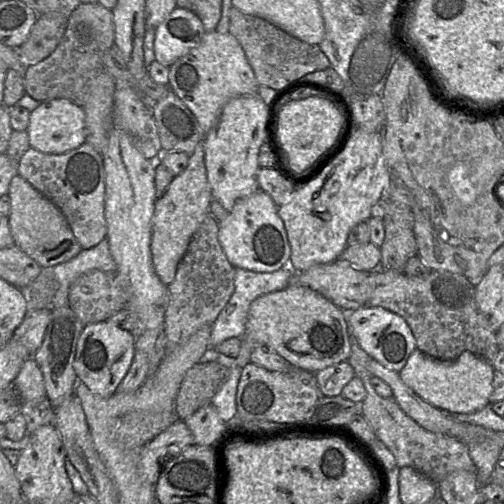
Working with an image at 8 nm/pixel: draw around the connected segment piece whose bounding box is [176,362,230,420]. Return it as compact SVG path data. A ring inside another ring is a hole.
M216 362L194 365L185 375L176 397L179 419L185 420L200 408L210 404L230 369Z

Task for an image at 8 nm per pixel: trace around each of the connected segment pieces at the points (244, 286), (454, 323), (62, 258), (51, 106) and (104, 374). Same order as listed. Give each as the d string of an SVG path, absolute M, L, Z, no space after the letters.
M288 266L273 272L254 272L234 267L234 292L212 325L209 348L215 348L218 344L231 337L241 338L246 330L251 303L264 294L287 287L293 273L294 271Z
M376 269L368 272L369 285L373 293L368 305L382 307L401 316L416 341L417 348L427 356L439 361L451 361L462 352L469 351L489 363L499 352L494 331L487 317L478 309L475 297L475 284L463 275L449 272L430 271L426 276L407 276L404 272Z
M20 175L12 178L9 226L14 245L20 248L42 268L54 267L68 262L82 250L59 208Z
M67 99L42 101L37 108L30 112L26 133L30 148L45 154L69 152L85 143L83 109Z
M107 320L85 326L77 343L74 360L78 381L102 398L112 396L132 365L136 353L135 343L136 336L133 333Z

